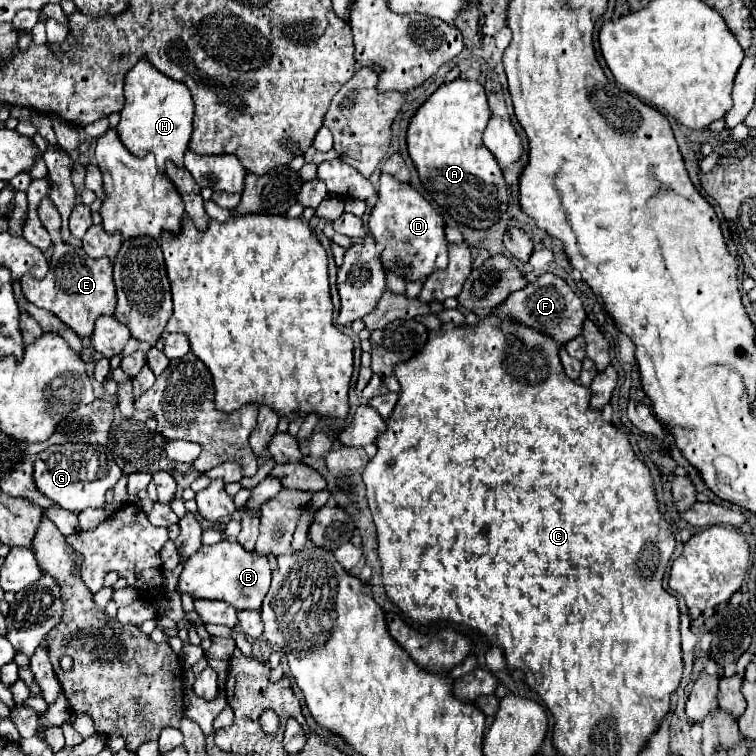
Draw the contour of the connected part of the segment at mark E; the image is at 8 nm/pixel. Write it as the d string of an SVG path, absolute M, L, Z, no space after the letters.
M71 238L69 242L53 244L53 258L49 262L47 276L41 280L37 280L35 276L23 276L21 290L27 302L35 304L37 308L53 312L79 336L89 336L93 332L93 322L101 314L115 312L115 284L111 260L109 258L93 260L85 256L81 242L75 238Z

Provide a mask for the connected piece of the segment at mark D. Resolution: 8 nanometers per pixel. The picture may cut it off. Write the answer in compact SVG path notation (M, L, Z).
M381 174L377 196L379 196L379 202L371 210L367 226L369 226L369 232L375 238L375 242L383 246L383 252L381 252L383 266L401 274L405 280L423 280L431 272L445 268L447 266L447 240L445 240L445 232L443 232L445 224L443 224L441 214L435 212L433 206L409 182L401 182L389 174Z

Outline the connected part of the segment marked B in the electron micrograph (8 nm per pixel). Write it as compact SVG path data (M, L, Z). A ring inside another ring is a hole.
M221 540L213 546L201 546L187 562L185 568L179 576L179 584L177 590L179 592L187 592L193 598L207 598L207 600L223 600L231 606L235 606L237 610L261 610L263 598L269 592L269 584L271 584L271 566L267 556L259 556L259 552L249 552L245 548L241 548L241 544L233 542L233 540Z

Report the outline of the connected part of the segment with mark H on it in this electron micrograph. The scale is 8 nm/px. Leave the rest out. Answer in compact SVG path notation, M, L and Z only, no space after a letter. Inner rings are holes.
M139 60L125 76L125 106L121 110L117 132L131 154L145 156L147 152L153 152L157 168L163 172L167 160L183 166L183 156L191 138L193 110L191 92L183 82L157 72L147 60Z

